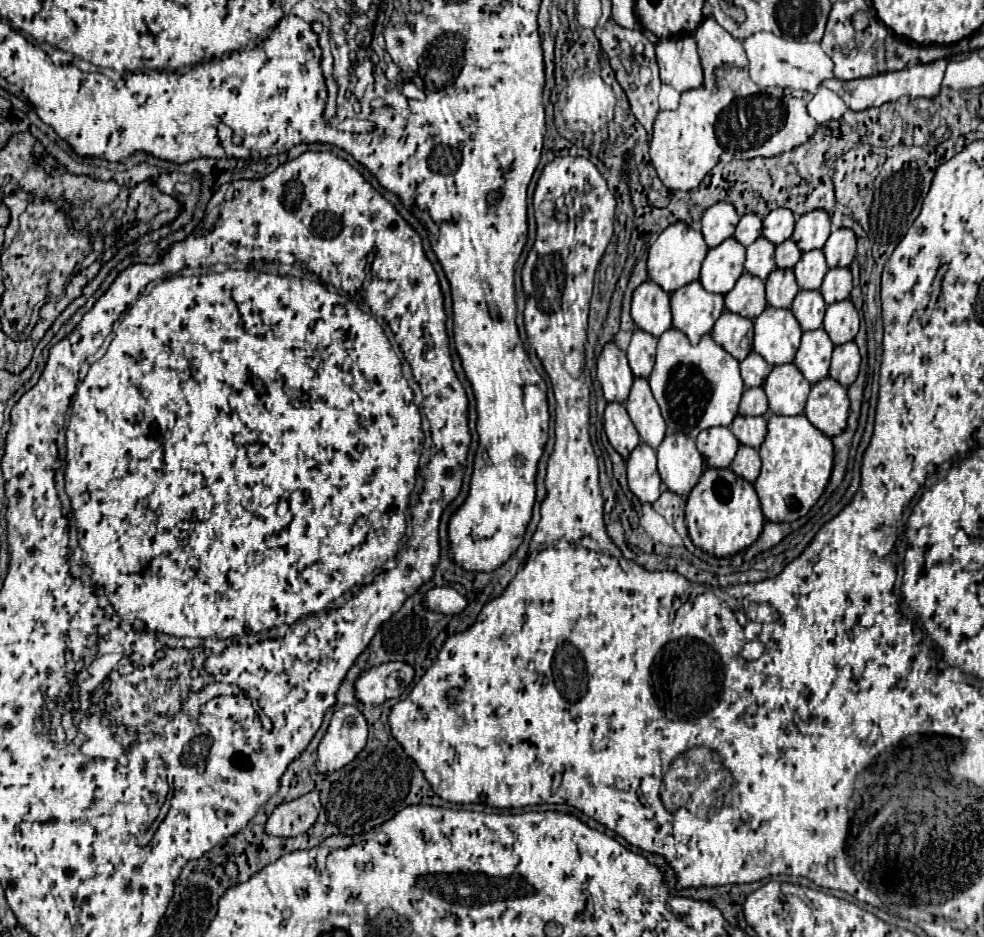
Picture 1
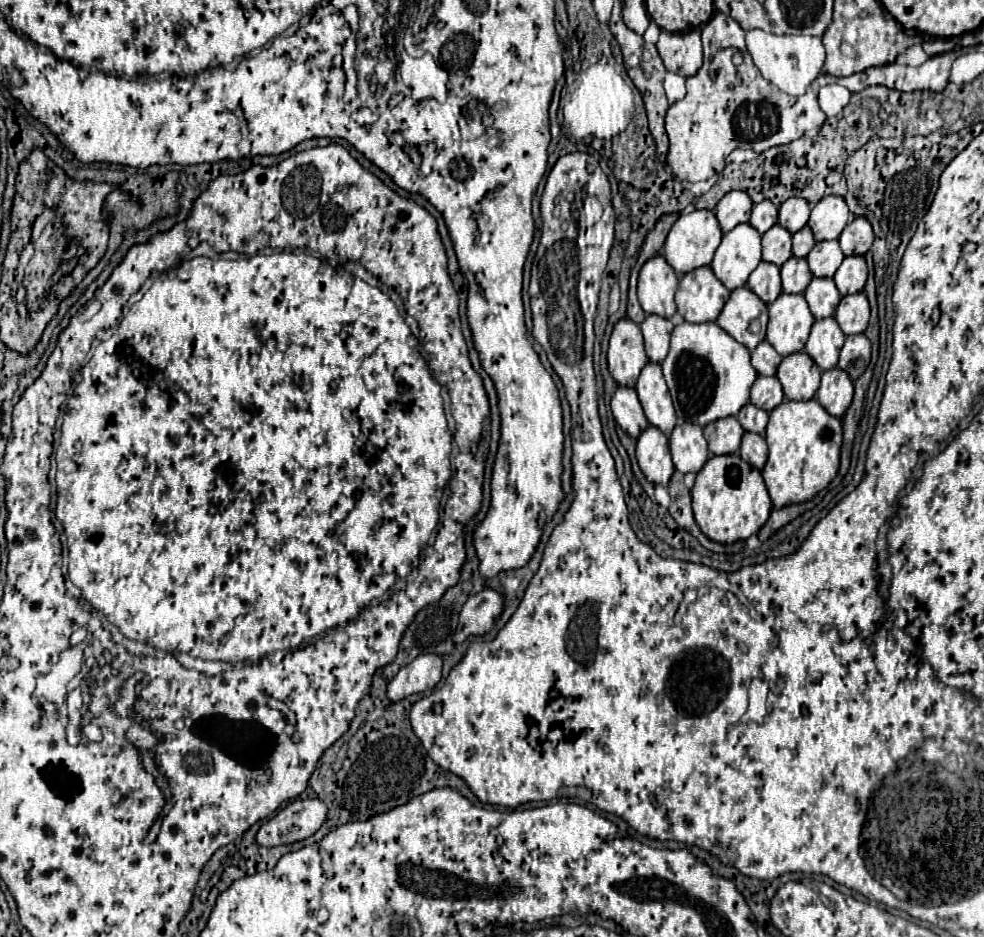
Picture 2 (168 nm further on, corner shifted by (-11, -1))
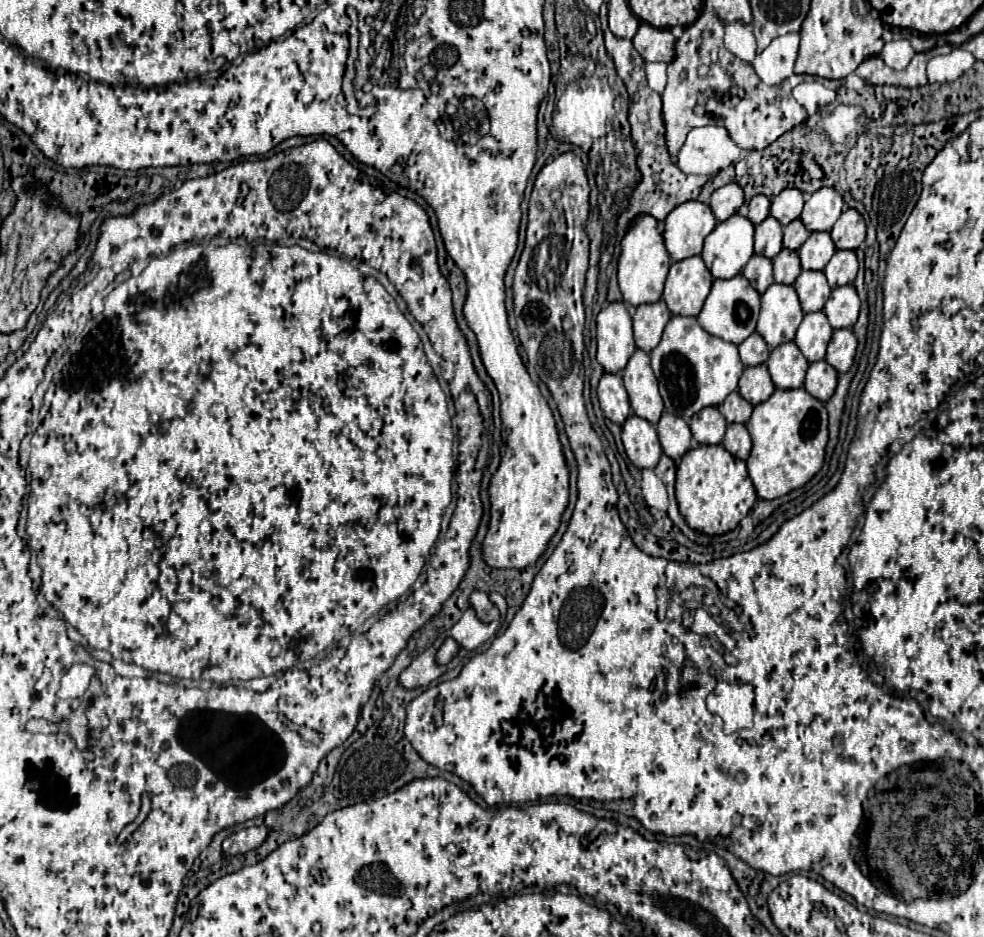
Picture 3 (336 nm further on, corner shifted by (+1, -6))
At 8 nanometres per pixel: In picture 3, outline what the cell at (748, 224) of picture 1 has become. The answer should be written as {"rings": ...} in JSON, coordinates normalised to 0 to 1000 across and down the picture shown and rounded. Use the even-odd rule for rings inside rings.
{"rings":[[[770,207],[768,211],[764,211],[762,218],[760,218],[760,233],[762,233],[762,237],[764,239],[772,239],[783,228],[780,220],[783,220],[783,211],[780,209]]]}

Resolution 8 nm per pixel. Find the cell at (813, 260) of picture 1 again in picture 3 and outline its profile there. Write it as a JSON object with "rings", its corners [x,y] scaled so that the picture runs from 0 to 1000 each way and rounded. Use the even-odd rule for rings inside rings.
{"rings":[[[841,248],[823,250],[823,254],[811,267],[817,288],[837,288],[837,284],[843,280],[848,269],[850,263]]]}

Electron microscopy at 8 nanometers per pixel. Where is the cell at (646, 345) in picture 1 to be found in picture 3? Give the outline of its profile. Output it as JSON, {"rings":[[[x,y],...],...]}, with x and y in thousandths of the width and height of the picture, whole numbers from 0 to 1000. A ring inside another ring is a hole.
{"rings":[[[675,320],[654,324],[646,329],[644,335],[644,361],[646,369],[652,371],[654,376],[661,376],[673,361],[675,348],[681,342],[681,331]]]}

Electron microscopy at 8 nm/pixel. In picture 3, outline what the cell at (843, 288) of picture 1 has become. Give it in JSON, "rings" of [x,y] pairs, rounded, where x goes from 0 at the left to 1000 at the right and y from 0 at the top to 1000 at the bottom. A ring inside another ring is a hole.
{"rings":[[[850,267],[850,271],[843,275],[843,280],[837,286],[841,303],[846,307],[866,303],[870,290],[872,290],[872,277],[868,267]]]}

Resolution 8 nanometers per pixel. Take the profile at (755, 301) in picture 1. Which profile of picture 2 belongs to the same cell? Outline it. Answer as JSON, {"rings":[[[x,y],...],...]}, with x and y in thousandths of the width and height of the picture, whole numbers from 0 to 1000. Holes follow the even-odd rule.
{"rings":[[[774,279],[764,289],[758,306],[764,308],[764,313],[768,313],[778,326],[783,326],[785,321],[789,321],[789,317],[795,311],[795,306],[793,306],[793,285]]]}

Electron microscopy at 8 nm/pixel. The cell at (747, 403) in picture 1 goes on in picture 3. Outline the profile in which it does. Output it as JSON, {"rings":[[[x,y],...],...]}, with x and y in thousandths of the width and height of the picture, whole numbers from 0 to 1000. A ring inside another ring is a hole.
{"rings":[[[772,388],[772,391],[764,391],[764,393],[758,393],[754,403],[752,403],[752,410],[750,410],[750,418],[764,431],[772,431],[776,427],[780,427],[785,423],[785,418],[789,416],[783,399],[780,399],[780,393],[778,388]]]}

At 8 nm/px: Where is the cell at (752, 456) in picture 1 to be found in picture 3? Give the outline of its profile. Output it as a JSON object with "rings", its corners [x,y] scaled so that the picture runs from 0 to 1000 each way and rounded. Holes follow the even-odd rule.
{"rings":[[[740,453],[738,457],[738,463],[736,463],[736,472],[734,476],[748,489],[752,491],[758,491],[760,489],[760,482],[764,478],[764,470],[762,470],[762,463],[758,459],[756,453]]]}

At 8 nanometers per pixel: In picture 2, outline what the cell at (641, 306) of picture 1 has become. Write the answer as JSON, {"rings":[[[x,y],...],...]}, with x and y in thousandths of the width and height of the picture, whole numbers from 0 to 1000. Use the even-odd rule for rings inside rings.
{"rings":[[[667,272],[652,285],[648,298],[648,321],[657,336],[683,340],[687,334],[687,308],[689,296],[673,272]]]}

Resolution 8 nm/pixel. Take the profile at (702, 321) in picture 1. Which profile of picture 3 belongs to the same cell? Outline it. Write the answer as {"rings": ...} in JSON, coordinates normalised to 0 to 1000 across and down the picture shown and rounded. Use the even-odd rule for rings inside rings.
{"rings":[[[711,273],[683,280],[677,305],[675,322],[679,331],[689,337],[709,337],[724,305],[724,292]]]}

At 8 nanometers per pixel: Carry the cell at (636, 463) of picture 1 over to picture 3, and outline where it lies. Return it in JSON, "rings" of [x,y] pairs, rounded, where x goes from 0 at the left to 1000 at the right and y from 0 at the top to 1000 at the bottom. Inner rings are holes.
{"rings":[[[646,442],[632,453],[632,474],[638,489],[648,499],[665,499],[673,487],[667,455]]]}

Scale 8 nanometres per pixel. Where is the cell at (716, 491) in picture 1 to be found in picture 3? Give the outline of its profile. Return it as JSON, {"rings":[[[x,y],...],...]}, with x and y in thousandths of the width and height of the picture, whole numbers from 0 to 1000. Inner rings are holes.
{"rings":[[[707,476],[701,478],[687,495],[687,534],[691,549],[701,564],[728,572],[748,564],[770,529],[756,491],[740,485],[736,476]]]}

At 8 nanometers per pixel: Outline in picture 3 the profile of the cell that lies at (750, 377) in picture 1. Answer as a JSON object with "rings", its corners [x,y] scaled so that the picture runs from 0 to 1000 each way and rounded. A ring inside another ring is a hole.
{"rings":[[[764,354],[756,365],[752,365],[750,374],[752,374],[752,384],[754,384],[756,391],[776,388],[780,384],[780,380],[783,380],[780,367],[768,354]]]}

